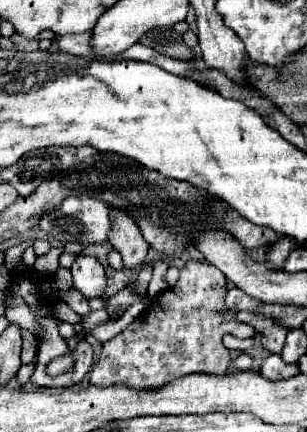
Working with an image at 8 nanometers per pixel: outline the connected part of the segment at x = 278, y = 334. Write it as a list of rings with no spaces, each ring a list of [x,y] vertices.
[[[236,313],[236,319],[238,321],[244,321],[248,325],[252,325],[264,339],[262,339],[262,345],[270,351],[270,353],[280,353],[282,351],[282,345],[284,345],[284,339],[286,339],[286,327],[268,319],[268,317],[260,317],[260,315],[254,315],[254,313]]]

